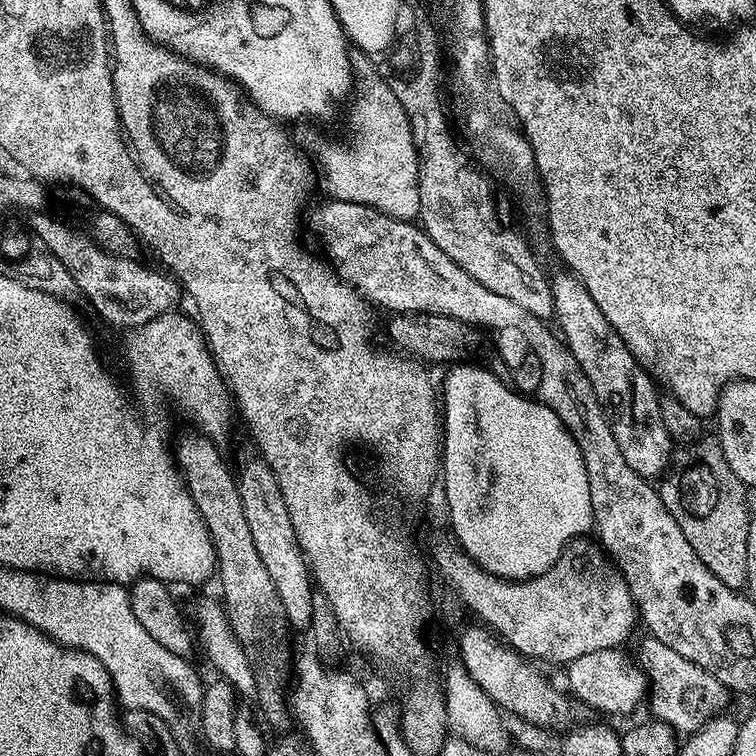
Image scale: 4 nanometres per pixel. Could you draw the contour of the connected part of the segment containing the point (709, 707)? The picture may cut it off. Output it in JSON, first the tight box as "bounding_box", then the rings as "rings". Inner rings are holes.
{"bounding_box":[638,638,730,734],"rings":[[[645,638],[640,644],[638,663],[641,672],[647,677],[650,689],[650,704],[652,700],[652,713],[655,719],[663,724],[669,724],[672,731],[677,734],[691,734],[697,732],[706,722],[713,720],[716,715],[723,713],[728,704],[730,690],[718,682],[718,678],[702,666],[694,666],[678,650],[670,650],[662,642]]]}

